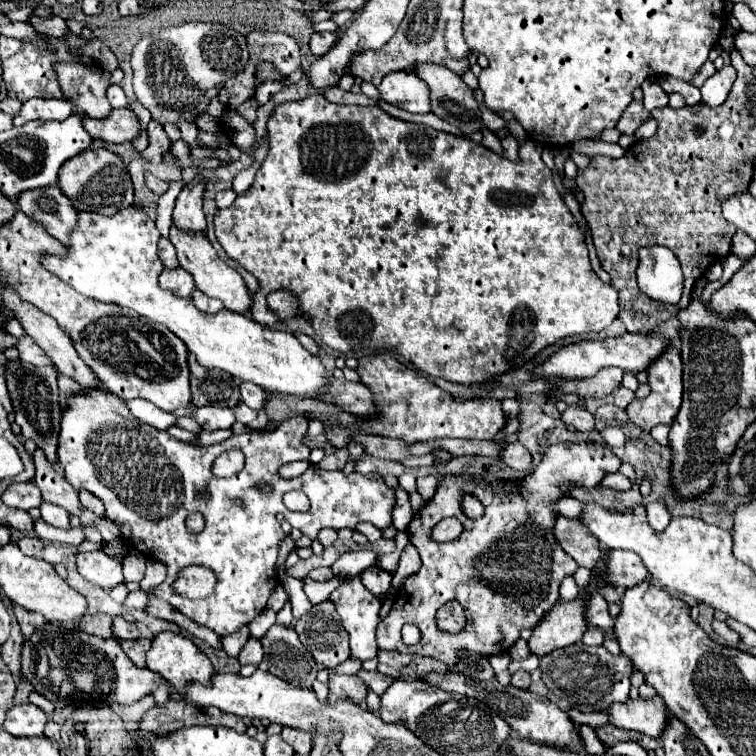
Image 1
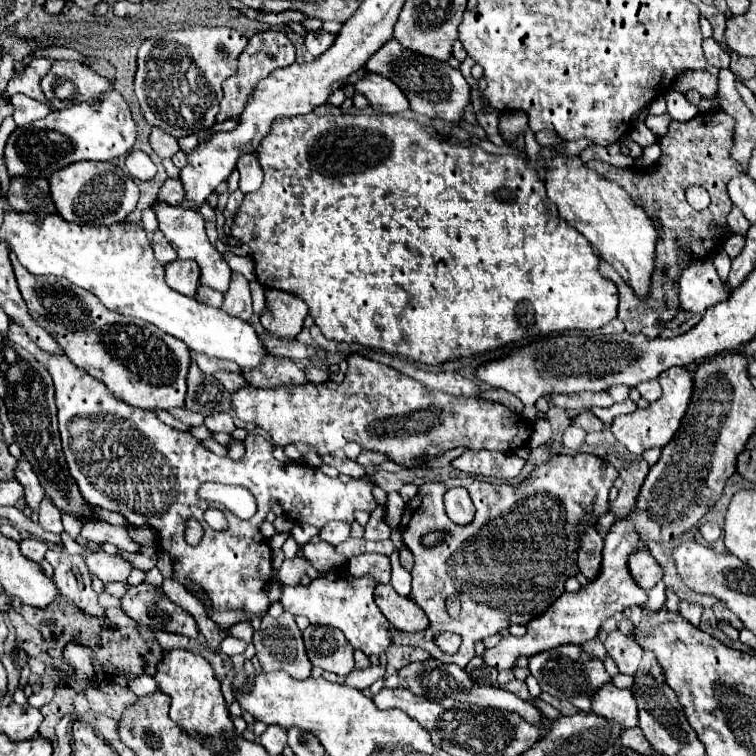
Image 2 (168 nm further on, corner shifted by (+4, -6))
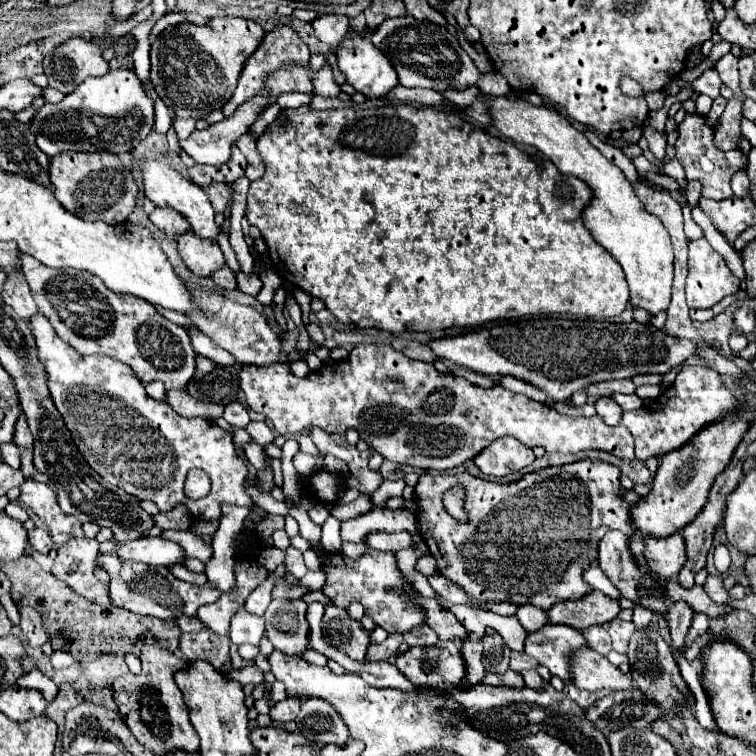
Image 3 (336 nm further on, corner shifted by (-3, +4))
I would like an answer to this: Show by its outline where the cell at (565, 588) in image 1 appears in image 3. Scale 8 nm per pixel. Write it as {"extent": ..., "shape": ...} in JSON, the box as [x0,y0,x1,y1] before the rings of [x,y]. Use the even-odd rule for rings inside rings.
{"extent":[584,563,622,599],"shape":[[[592,563],[592,569],[588,569],[588,573],[584,573],[584,579],[586,579],[594,589],[606,593],[606,595],[612,597],[612,599],[620,599],[620,597],[622,597],[620,591],[612,585],[612,581],[606,577],[606,573],[604,573],[596,563]]]}

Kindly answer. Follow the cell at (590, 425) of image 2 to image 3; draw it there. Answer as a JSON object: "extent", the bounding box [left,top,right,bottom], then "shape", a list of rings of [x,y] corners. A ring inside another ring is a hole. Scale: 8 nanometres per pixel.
{"extent":[594,397,622,425],"shape":[[[600,397],[596,403],[594,403],[598,415],[608,423],[608,425],[618,425],[620,423],[620,417],[622,417],[622,409],[620,405],[612,399],[612,397]]]}

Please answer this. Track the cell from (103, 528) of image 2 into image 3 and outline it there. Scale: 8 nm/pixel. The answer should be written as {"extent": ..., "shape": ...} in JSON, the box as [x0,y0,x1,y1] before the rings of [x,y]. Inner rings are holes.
{"extent":[162,531,212,563],"shape":[[[164,531],[162,537],[168,537],[170,541],[178,541],[178,545],[184,545],[188,557],[196,557],[202,563],[206,563],[212,557],[212,543],[204,543],[192,531]]]}

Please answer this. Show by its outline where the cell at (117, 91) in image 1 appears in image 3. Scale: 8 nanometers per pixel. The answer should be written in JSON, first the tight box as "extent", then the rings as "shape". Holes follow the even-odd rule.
{"extent":[30,69,154,157],"shape":[[[116,69],[102,77],[86,77],[76,91],[56,105],[46,103],[30,125],[36,131],[38,147],[48,157],[64,151],[108,151],[120,155],[130,153],[152,131],[154,101],[144,91],[134,69]]]}

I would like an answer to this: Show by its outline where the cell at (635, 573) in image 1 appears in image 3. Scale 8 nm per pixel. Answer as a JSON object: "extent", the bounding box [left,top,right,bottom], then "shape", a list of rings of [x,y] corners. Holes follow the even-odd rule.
{"extent":[644,531,686,579],"shape":[[[680,531],[668,535],[668,537],[644,537],[644,559],[648,567],[664,577],[670,579],[680,573],[680,569],[686,563],[686,545]]]}

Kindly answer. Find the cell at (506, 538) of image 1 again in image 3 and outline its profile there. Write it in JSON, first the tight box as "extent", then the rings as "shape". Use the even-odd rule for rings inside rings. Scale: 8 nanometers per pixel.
{"extent":[416,459,636,611],"shape":[[[582,459],[562,467],[546,467],[506,485],[478,479],[470,473],[422,473],[416,485],[416,503],[422,509],[418,513],[418,521],[422,539],[428,543],[430,553],[438,561],[438,571],[452,583],[460,585],[466,593],[480,601],[494,599],[512,601],[516,605],[530,603],[548,611],[560,601],[580,599],[594,591],[582,579],[582,573],[592,561],[598,559],[598,543],[608,531],[618,529],[626,537],[636,535],[630,515],[632,507],[622,499],[620,489],[620,469],[598,459]],[[454,485],[466,487],[466,511],[470,515],[468,525],[462,525],[450,517],[442,503],[444,491]]]}

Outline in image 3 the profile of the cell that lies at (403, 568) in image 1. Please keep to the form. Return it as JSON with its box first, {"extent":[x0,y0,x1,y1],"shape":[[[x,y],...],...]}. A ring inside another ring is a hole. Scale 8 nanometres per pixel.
{"extent":[416,555,436,577],"shape":[[[424,555],[418,565],[416,565],[416,571],[420,571],[422,575],[430,577],[434,571],[436,571],[436,559],[432,559],[432,555]]]}

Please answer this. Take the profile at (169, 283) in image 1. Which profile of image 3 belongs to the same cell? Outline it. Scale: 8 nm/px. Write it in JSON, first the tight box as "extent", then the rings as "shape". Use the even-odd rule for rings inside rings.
{"extent":[178,231,224,275],"shape":[[[186,231],[178,237],[178,249],[196,275],[212,275],[216,269],[224,267],[224,253],[216,241],[202,239],[192,231]]]}

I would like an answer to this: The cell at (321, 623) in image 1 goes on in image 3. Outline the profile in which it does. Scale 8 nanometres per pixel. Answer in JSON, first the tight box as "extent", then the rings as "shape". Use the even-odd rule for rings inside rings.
{"extent":[322,607,370,661],"shape":[[[328,607],[322,621],[324,639],[336,649],[344,651],[354,661],[364,661],[366,649],[370,645],[370,635],[360,621],[352,619],[342,607]]]}

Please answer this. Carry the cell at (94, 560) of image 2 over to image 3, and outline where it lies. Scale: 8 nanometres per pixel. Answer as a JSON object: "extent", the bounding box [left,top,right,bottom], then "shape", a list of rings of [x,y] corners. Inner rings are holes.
{"extent":[116,537,186,565],"shape":[[[144,537],[136,541],[126,541],[116,549],[116,555],[122,559],[142,561],[148,565],[182,565],[186,561],[184,549],[168,539],[162,537]]]}

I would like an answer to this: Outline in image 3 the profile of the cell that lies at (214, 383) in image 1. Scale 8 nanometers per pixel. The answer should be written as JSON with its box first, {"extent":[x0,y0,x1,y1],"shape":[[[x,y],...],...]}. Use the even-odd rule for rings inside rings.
{"extent":[186,357,240,405],"shape":[[[196,357],[196,373],[186,385],[186,391],[200,399],[218,405],[240,399],[238,369],[234,365],[218,365],[206,357]]]}

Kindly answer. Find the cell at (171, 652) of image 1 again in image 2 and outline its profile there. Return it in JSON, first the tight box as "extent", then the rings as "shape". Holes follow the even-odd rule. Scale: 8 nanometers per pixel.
{"extent":[153,649,233,753],"shape":[[[173,649],[165,653],[163,659],[157,663],[157,671],[153,679],[157,681],[159,689],[171,697],[169,717],[175,723],[179,723],[193,737],[199,733],[211,735],[215,753],[221,753],[229,747],[229,743],[225,741],[225,735],[233,735],[233,723],[229,719],[229,711],[225,707],[219,681],[215,679],[213,667],[209,665],[207,659],[203,659],[201,655],[183,651],[183,649]]]}

